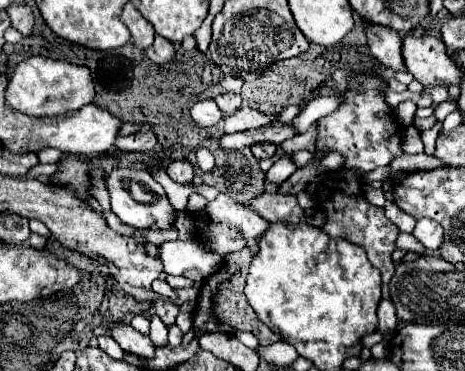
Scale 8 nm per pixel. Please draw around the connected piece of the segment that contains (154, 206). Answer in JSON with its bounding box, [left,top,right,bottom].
[105,169,177,229]

